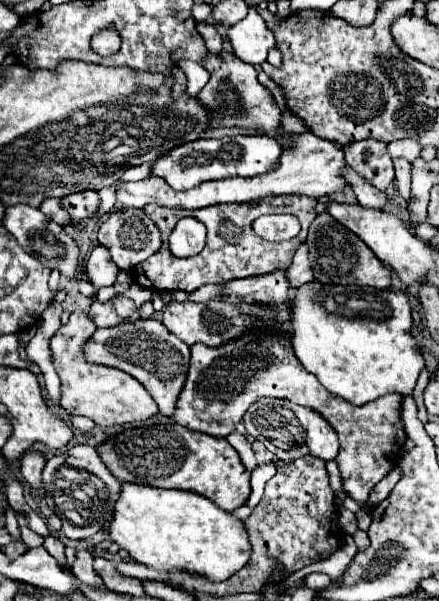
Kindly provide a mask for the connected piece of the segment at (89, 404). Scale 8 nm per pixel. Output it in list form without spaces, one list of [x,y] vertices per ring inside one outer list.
[[[73,311],[69,321],[51,337],[53,367],[61,379],[61,407],[69,415],[89,417],[103,427],[145,421],[157,415],[159,409],[153,397],[143,389],[143,385],[137,379],[119,369],[87,361],[83,345],[95,333],[95,329],[97,325],[93,323],[93,319],[87,317],[87,313]]]

